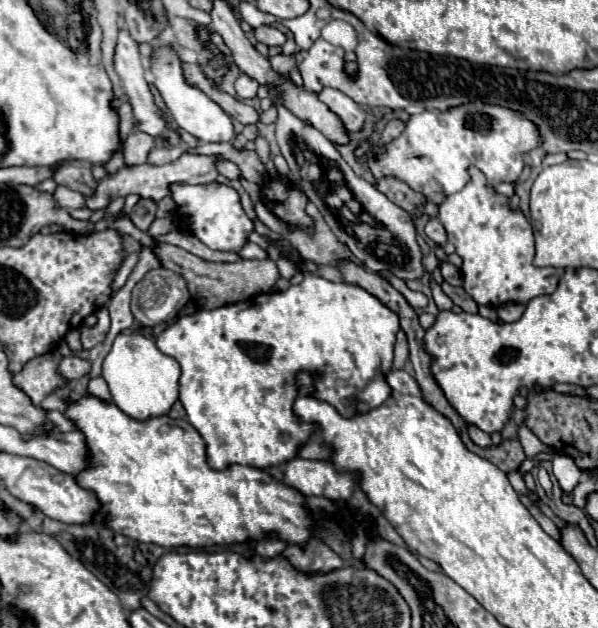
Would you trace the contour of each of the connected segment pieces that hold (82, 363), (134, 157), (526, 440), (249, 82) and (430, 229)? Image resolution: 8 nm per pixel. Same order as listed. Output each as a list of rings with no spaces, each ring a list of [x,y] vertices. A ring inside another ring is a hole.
[[[68,356],[68,358],[62,358],[60,372],[68,380],[78,380],[78,378],[82,378],[90,372],[90,366],[92,366],[90,360],[84,360],[84,358],[78,358],[78,356]]]
[[[134,130],[128,140],[124,142],[124,160],[126,166],[136,166],[136,164],[144,164],[148,152],[154,148],[152,138],[148,138],[148,134],[140,134],[140,130]]]
[[[522,426],[522,428],[518,430],[518,436],[520,436],[522,448],[524,448],[524,452],[526,452],[528,458],[532,458],[532,456],[536,456],[538,452],[544,452],[544,450],[546,450],[546,446],[544,446],[526,426]]]
[[[240,74],[240,78],[236,80],[236,94],[238,98],[246,100],[246,98],[256,98],[256,92],[258,92],[258,82],[246,74]]]
[[[430,218],[428,224],[424,226],[424,232],[428,238],[432,238],[436,244],[446,244],[446,234],[444,234],[444,226],[440,224],[438,218]]]

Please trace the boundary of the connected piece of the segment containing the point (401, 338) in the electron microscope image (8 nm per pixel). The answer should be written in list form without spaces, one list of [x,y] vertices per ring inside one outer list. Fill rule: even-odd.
[[[400,330],[398,332],[398,340],[396,340],[396,346],[394,346],[394,370],[400,370],[406,366],[406,360],[408,360],[408,342],[406,342],[406,334]]]

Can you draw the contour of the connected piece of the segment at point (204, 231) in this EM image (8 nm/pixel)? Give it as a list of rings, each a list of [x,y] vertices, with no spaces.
[[[170,184],[170,198],[176,204],[180,230],[190,232],[212,250],[240,252],[248,242],[248,234],[254,230],[254,222],[246,216],[240,204],[238,192],[230,184]]]

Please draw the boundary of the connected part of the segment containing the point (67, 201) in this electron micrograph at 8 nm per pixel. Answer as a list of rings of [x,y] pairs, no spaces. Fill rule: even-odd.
[[[58,186],[58,188],[56,188],[54,198],[56,198],[56,202],[58,202],[62,208],[86,208],[86,206],[84,206],[84,196],[82,196],[80,192],[68,190],[68,188],[64,188],[64,186]]]

